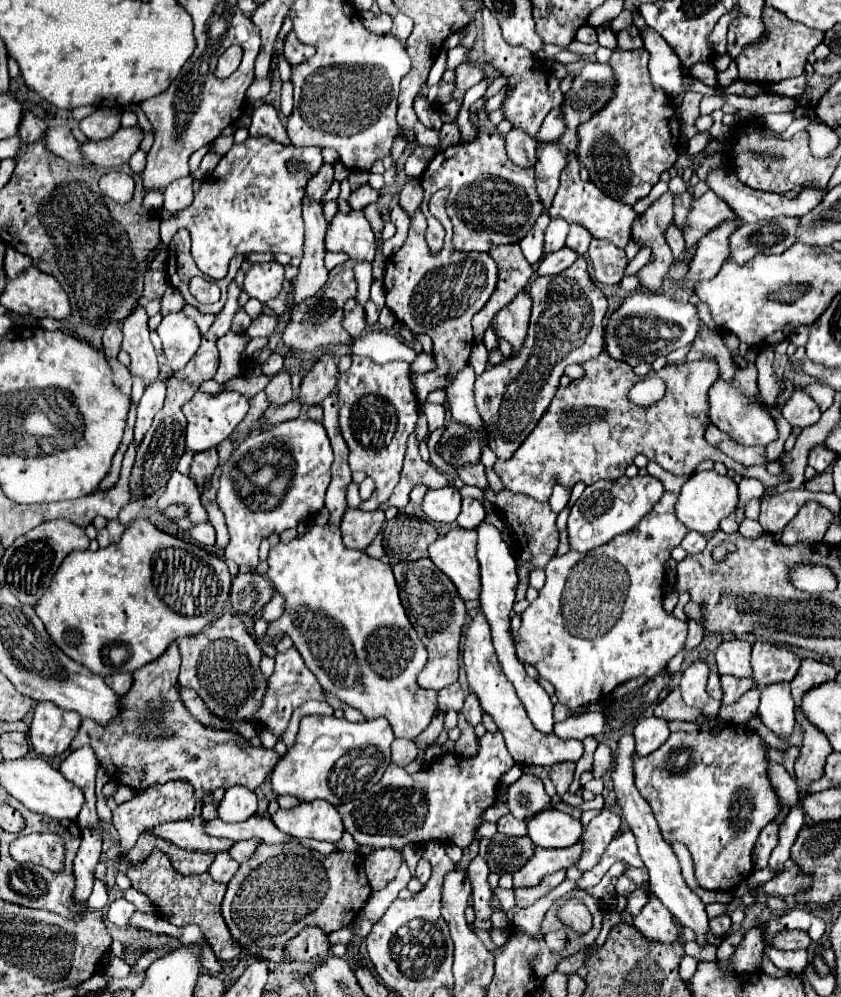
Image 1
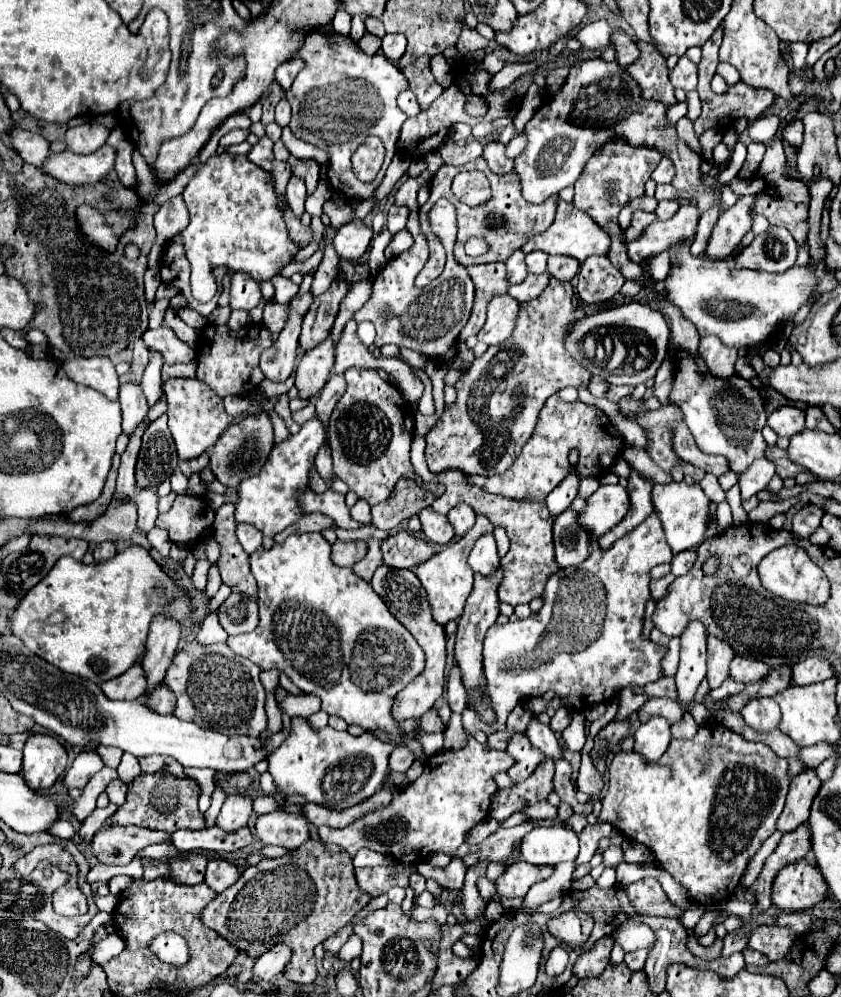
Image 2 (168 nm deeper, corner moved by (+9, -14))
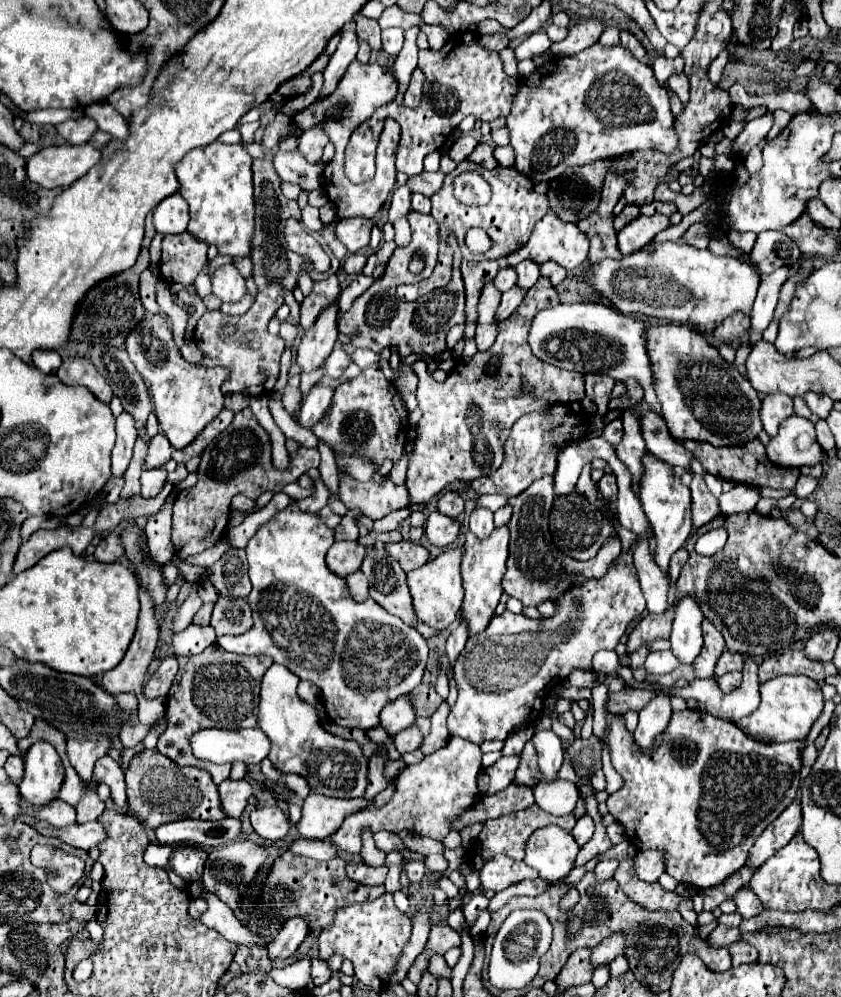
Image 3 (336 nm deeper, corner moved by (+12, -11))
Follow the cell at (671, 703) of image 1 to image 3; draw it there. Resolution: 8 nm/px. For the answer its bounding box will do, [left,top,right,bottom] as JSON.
[607,690,655,714]

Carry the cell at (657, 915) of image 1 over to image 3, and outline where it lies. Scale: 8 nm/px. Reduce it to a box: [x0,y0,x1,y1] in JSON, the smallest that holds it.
[609,956,629,976]

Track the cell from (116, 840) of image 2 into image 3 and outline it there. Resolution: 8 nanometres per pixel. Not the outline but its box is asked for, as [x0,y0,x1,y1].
[33,822,107,850]

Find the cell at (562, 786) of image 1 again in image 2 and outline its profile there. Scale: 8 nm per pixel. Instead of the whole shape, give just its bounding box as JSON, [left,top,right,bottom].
[490,759,554,821]

